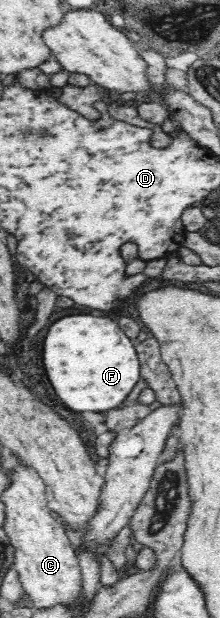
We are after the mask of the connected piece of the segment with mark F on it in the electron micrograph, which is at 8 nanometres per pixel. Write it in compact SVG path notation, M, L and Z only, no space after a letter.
M76 314L76 316L64 316L58 322L54 322L44 338L42 346L42 362L46 376L50 384L54 386L58 398L76 412L99 412L116 408L126 394L132 390L132 386L138 382L138 356L134 352L132 342L128 336L118 328L118 324L108 316L90 316L90 314Z

